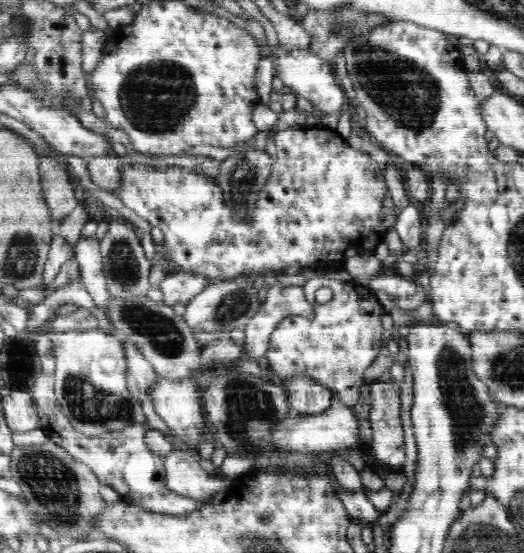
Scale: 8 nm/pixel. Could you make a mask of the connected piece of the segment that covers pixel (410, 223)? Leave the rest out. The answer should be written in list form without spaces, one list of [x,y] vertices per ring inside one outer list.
[[[412,203],[403,209],[396,217],[396,223],[393,225],[397,230],[404,250],[417,251],[423,237],[423,225],[421,225],[421,216],[423,214],[419,205]]]

